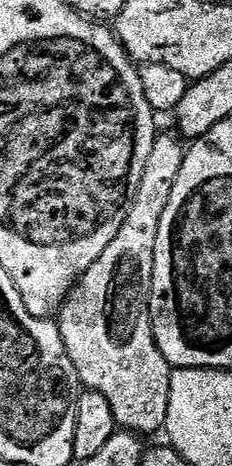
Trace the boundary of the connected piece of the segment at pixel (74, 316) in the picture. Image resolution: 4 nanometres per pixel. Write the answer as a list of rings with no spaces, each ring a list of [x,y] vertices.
[[[160,132],[156,136],[149,151],[149,159],[145,159],[137,188],[130,198],[125,223],[121,223],[121,231],[117,231],[117,239],[113,239],[113,243],[101,251],[101,259],[97,259],[93,267],[85,270],[78,285],[71,290],[57,313],[61,339],[65,343],[65,351],[69,351],[69,359],[73,359],[80,386],[84,390],[92,389],[101,394],[109,403],[116,426],[136,435],[155,433],[158,429],[160,432],[166,426],[169,415],[169,383],[173,366],[165,359],[165,355],[161,355],[153,335],[151,284],[157,227],[161,227],[161,215],[165,215],[165,207],[169,207],[169,195],[173,193],[173,183],[177,181],[177,171],[181,171],[185,152],[185,145],[182,145],[184,142],[172,133]]]

